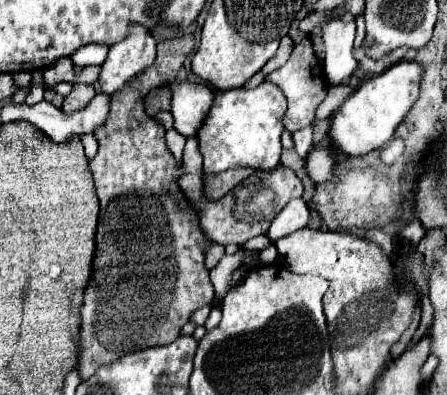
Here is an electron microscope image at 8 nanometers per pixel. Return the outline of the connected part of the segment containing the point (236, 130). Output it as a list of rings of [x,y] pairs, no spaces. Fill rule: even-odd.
[[[263,81],[255,89],[217,91],[213,107],[197,131],[199,153],[203,155],[203,173],[213,177],[235,165],[271,171],[279,165],[283,115],[287,109],[285,95],[277,85]]]

